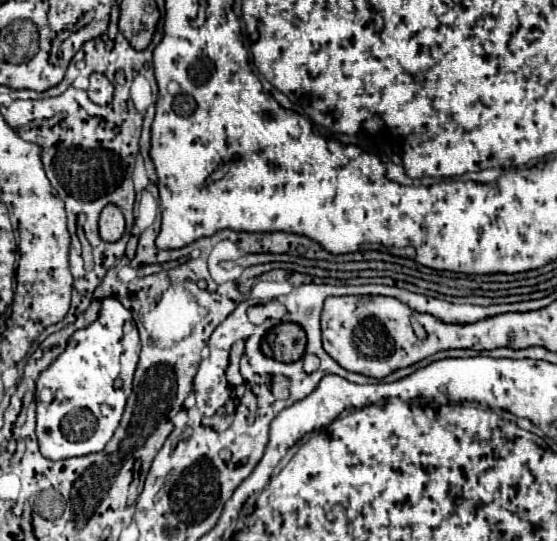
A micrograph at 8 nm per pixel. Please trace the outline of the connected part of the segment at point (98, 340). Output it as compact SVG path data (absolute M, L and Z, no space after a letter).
M103 299L99 319L89 327L75 331L75 335L67 343L67 349L37 379L36 392L51 389L53 393L53 401L49 405L45 405L43 401L37 401L36 404L35 432L39 449L47 459L67 459L103 451L103 447L119 427L127 397L133 391L133 373L139 361L139 351L139 333L131 313L117 299Z

